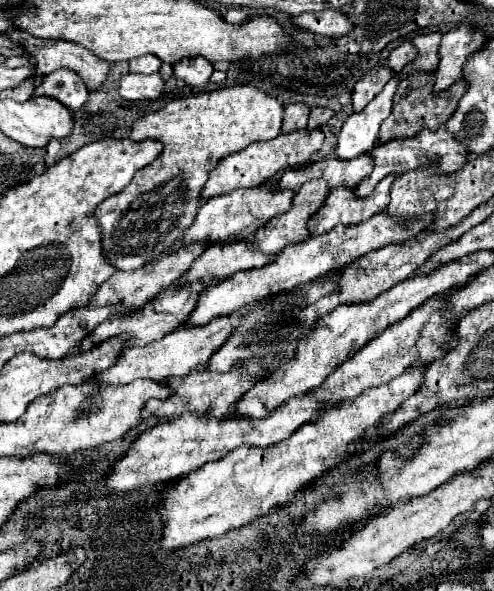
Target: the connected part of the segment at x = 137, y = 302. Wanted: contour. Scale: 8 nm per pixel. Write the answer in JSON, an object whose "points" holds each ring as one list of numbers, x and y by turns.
{"points":[[198,242,196,246,182,246,178,252,172,252,156,262,148,262,148,266,142,266,140,270,134,272,116,272,112,278,108,278,100,290,96,292,94,300,90,302,90,308,94,306,110,306,110,304,120,304,122,308,140,308,144,306,144,302,148,302,150,298,154,298,160,290,168,288,170,284,174,284,194,262,196,256,200,256,204,252,204,248,208,246,208,242]]}

